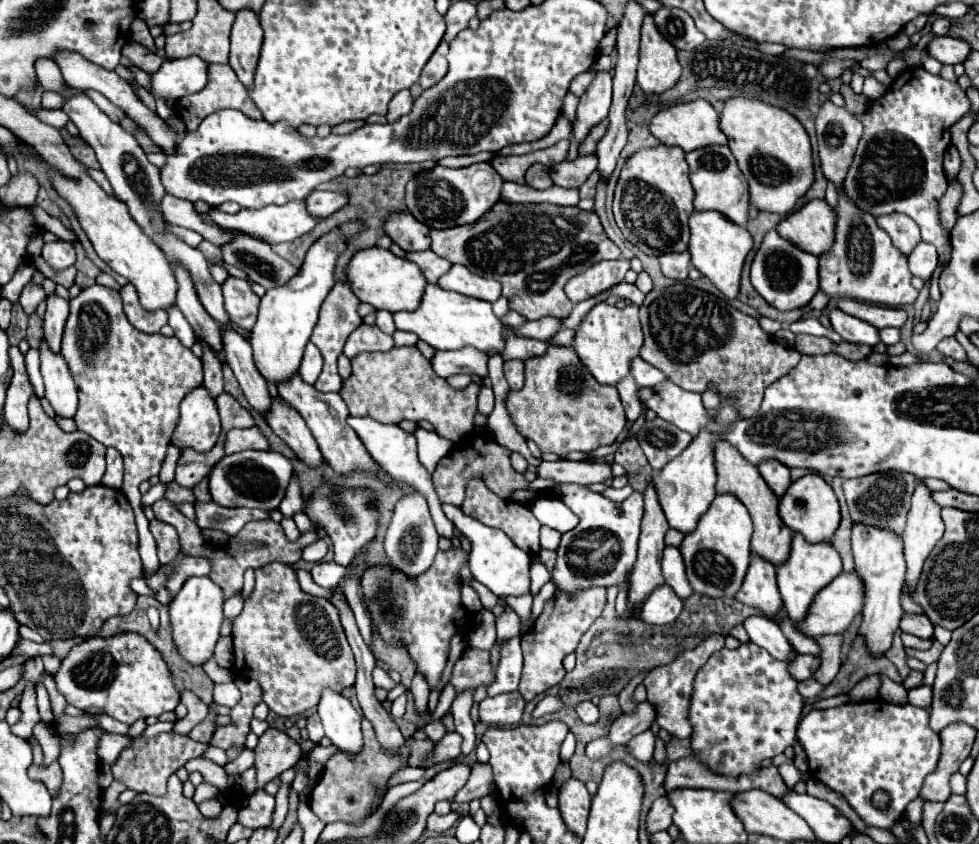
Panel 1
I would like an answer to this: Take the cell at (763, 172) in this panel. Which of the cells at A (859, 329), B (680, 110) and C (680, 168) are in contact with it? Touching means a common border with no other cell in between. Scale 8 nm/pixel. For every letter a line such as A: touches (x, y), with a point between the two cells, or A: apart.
A: apart
B: touches (722, 128)
C: apart

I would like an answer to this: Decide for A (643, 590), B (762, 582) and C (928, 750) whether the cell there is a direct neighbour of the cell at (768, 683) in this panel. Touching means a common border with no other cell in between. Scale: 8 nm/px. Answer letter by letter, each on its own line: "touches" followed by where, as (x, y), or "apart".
A: apart
B: apart
C: touches (796, 729)

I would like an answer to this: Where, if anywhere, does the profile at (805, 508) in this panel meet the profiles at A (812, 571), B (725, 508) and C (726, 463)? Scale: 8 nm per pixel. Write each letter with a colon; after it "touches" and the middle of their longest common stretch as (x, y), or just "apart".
A: touches (810, 542)
B: apart
C: touches (781, 517)

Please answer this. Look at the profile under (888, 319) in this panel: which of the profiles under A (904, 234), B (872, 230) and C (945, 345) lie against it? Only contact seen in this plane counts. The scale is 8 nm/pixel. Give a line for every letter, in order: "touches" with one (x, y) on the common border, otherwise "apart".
A: apart
B: touches (868, 302)
C: apart

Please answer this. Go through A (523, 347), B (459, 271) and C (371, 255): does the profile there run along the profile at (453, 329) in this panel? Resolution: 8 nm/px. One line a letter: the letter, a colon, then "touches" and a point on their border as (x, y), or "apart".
A: touches (504, 339)
B: touches (464, 294)
C: touches (417, 307)

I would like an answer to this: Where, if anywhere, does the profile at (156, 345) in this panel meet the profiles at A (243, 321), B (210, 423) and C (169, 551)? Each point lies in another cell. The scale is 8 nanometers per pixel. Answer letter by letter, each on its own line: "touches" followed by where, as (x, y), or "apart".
A: apart
B: touches (179, 410)
C: touches (155, 543)

